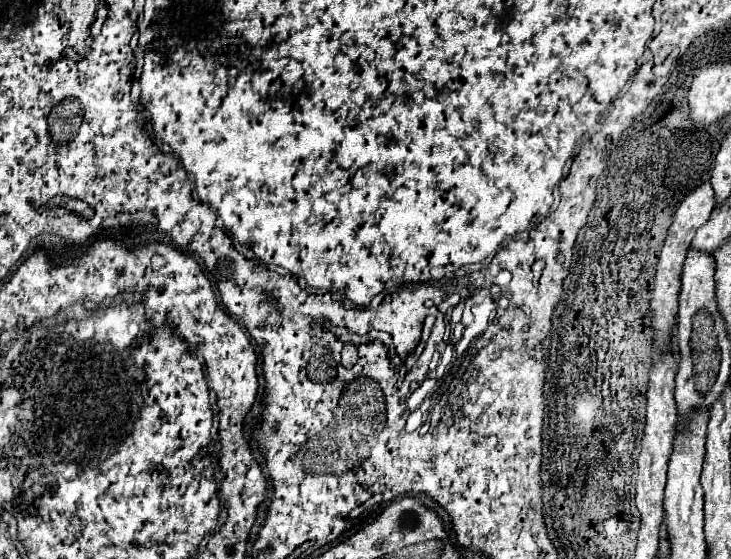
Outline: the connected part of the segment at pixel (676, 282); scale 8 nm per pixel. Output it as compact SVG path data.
M702 183L700 187L696 187L690 195L684 197L684 201L680 203L680 207L676 209L674 213L674 221L668 229L668 237L666 237L666 243L660 251L660 259L658 259L658 265L656 265L656 275L654 275L654 291L652 291L652 297L650 297L650 305L654 309L676 309L676 295L678 295L678 289L680 289L680 273L682 273L682 265L684 265L684 259L686 259L686 251L688 251L688 245L694 237L694 233L698 231L698 227L702 227L712 209L714 209L714 197L712 197L712 189L710 189L710 183Z

